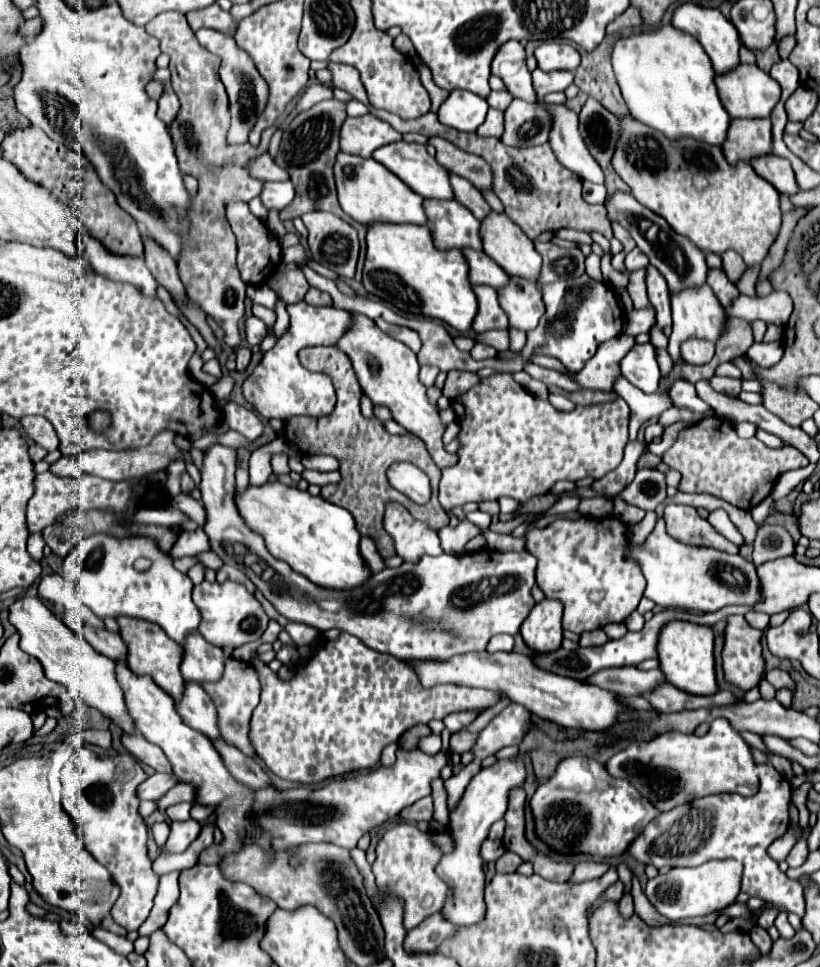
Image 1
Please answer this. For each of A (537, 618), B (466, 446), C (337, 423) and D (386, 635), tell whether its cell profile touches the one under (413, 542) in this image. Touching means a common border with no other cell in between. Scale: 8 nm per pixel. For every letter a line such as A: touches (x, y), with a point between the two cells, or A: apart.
A: apart
B: apart
C: touches (410, 514)
D: touches (420, 558)

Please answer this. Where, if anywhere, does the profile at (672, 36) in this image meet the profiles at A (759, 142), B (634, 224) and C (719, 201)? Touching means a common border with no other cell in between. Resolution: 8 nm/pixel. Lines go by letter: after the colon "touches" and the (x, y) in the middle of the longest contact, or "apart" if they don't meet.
A: touches (726, 132)
B: apart
C: touches (671, 138)

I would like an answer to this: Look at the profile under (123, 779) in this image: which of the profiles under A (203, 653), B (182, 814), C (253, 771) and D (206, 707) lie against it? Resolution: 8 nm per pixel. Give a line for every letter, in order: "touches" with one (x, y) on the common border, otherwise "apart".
A: apart
B: apart
C: apart
D: apart

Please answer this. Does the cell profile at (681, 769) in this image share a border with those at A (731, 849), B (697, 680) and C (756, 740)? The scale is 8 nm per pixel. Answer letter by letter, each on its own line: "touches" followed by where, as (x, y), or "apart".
A: touches (721, 792)
B: apart
C: touches (743, 739)

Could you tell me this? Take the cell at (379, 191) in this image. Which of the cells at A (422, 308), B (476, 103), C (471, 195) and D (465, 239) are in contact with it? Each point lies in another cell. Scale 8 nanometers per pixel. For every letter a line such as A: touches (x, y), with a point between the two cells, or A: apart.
A: touches (395, 222)
B: apart
C: apart
D: touches (425, 211)

